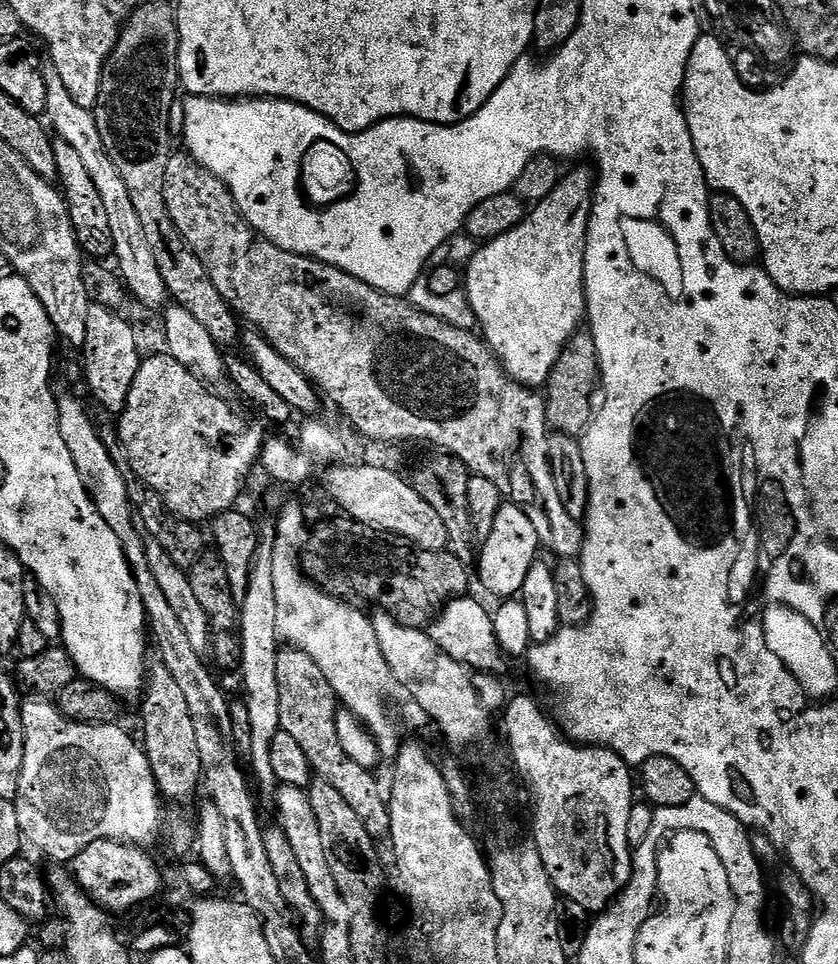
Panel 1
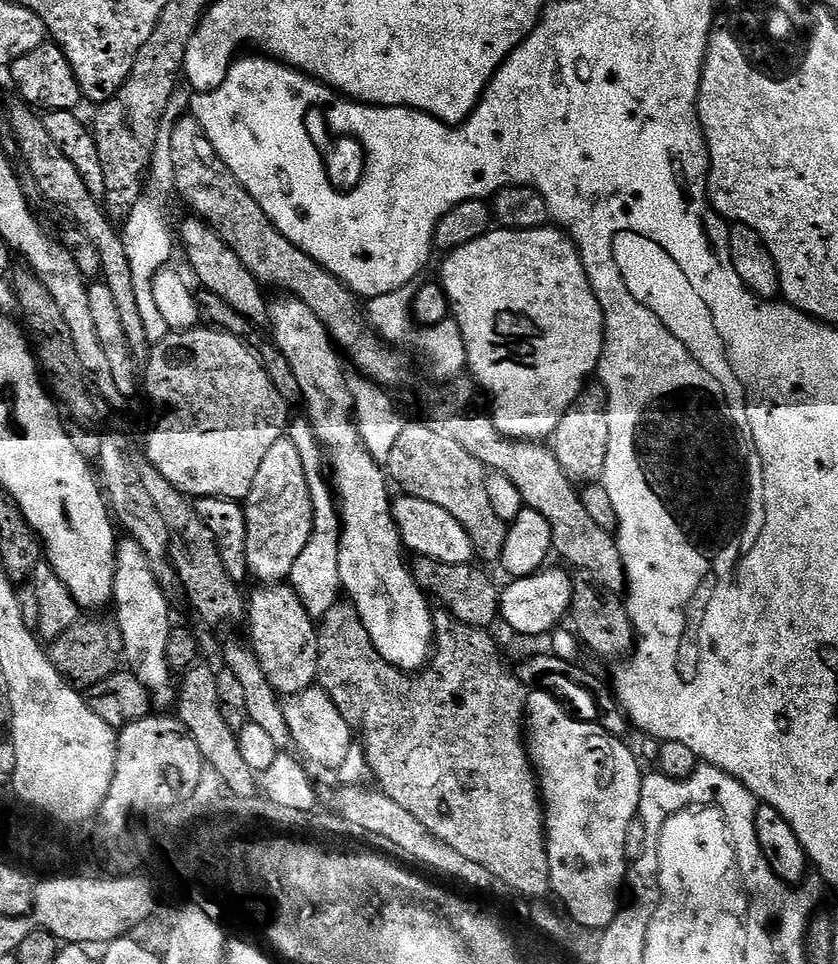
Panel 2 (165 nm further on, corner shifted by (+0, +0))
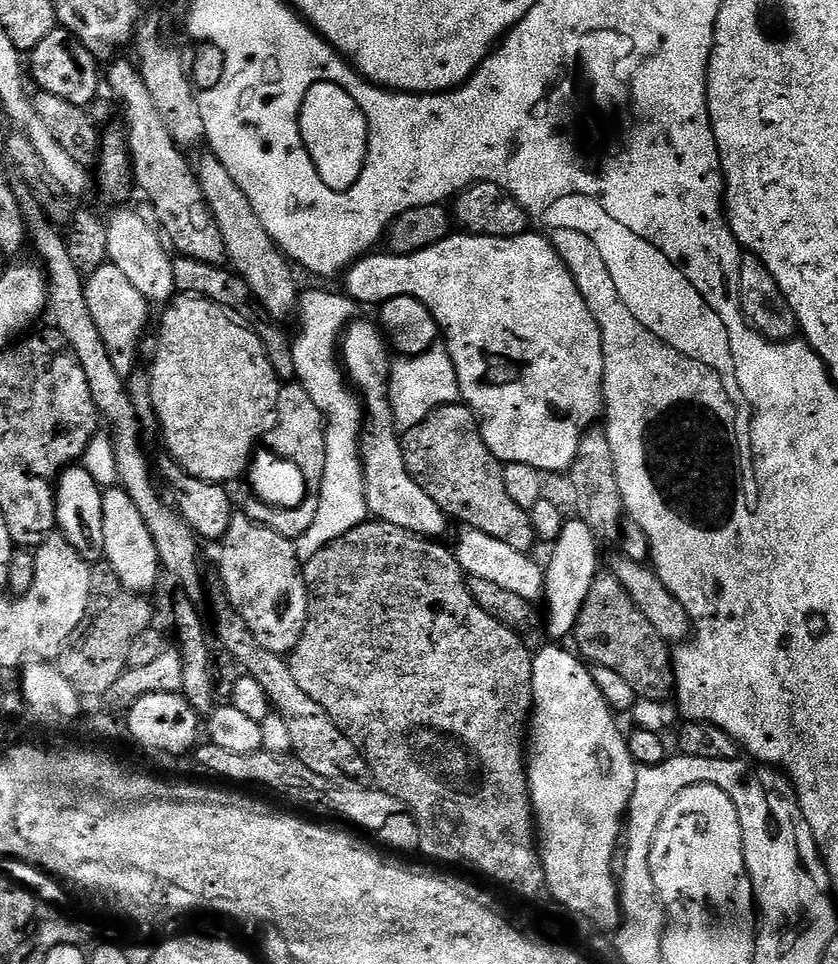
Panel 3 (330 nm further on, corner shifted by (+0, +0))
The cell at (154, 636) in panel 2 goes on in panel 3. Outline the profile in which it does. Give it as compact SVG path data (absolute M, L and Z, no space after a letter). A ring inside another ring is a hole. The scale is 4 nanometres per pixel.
M119 486L105 487L102 498L102 538L104 539L103 559L107 567L122 582L127 592L148 594L148 591L156 584L156 579L162 576L160 559L158 558L158 546L154 546L154 538L150 538L150 529L134 506L134 498L126 494Z

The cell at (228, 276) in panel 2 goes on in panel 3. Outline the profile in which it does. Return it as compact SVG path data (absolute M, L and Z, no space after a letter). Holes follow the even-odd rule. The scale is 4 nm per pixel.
M124 58L113 59L107 65L106 88L116 95L124 111L124 120L128 123L126 135L132 155L135 187L144 188L148 195L147 203L155 212L159 231L170 244L172 239L171 247L176 247L180 256L206 264L223 265L228 260L226 242L222 242L222 230L218 230L218 222L202 194L195 167L191 163L188 165L185 149L176 145L170 130L166 130L166 122L162 122L162 114L158 114L158 106L154 106L154 94L150 94L150 89L146 87L139 67L131 59L120 59Z

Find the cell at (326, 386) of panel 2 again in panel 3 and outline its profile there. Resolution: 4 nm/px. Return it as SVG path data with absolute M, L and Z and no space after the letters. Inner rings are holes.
M206 154L195 165L196 177L202 186L202 194L218 222L218 230L222 230L222 242L226 242L228 260L237 276L243 278L246 286L250 286L256 303L271 314L277 321L284 322L288 315L298 308L298 287L292 277L293 265L280 247L266 234L266 226L258 222L258 214L254 214L254 206L250 206L250 198L242 194L238 182L230 176L230 170L222 166L222 162L213 154Z

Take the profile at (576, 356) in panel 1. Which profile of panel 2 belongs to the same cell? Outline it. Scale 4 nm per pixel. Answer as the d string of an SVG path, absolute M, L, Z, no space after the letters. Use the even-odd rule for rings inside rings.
M599 387L591 388L580 393L550 437L550 447L558 466L562 466L566 478L577 486L603 481L606 454L610 446L608 401Z

